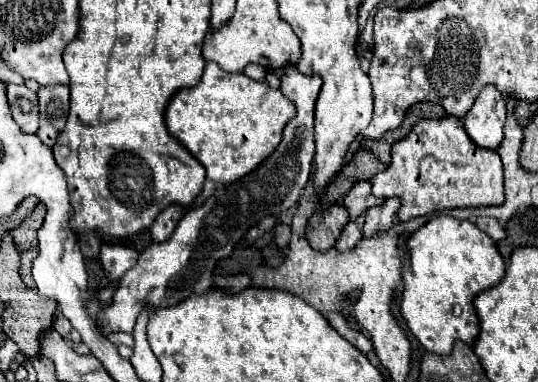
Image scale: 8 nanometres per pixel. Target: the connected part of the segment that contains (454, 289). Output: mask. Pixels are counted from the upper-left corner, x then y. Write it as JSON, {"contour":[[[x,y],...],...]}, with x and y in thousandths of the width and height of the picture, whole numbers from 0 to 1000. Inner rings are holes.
{"contour":[[[814,563],[799,573],[792,589],[784,589],[784,599],[766,610],[766,620],[758,626],[758,652],[762,652],[762,704],[747,709],[751,762],[743,783],[743,819],[758,861],[781,893],[781,903],[799,924],[833,929],[848,887],[877,903],[888,877],[888,830],[881,819],[877,783],[896,757],[922,746],[941,709],[941,694],[918,631],[866,573],[848,573],[840,563]]]}

